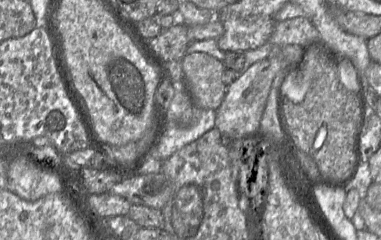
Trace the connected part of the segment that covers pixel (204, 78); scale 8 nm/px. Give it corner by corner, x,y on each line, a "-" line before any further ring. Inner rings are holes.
205,52
186,54
182,59
185,82
195,106
217,110
228,86
223,82
223,61

